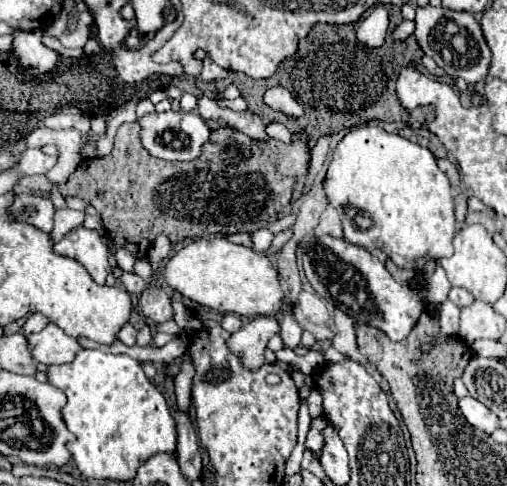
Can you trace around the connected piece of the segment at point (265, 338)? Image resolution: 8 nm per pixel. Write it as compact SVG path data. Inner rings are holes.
M257 316L233 332L227 340L229 350L247 366L249 370L259 370L265 362L263 352L273 334L280 331L279 322L271 316Z

